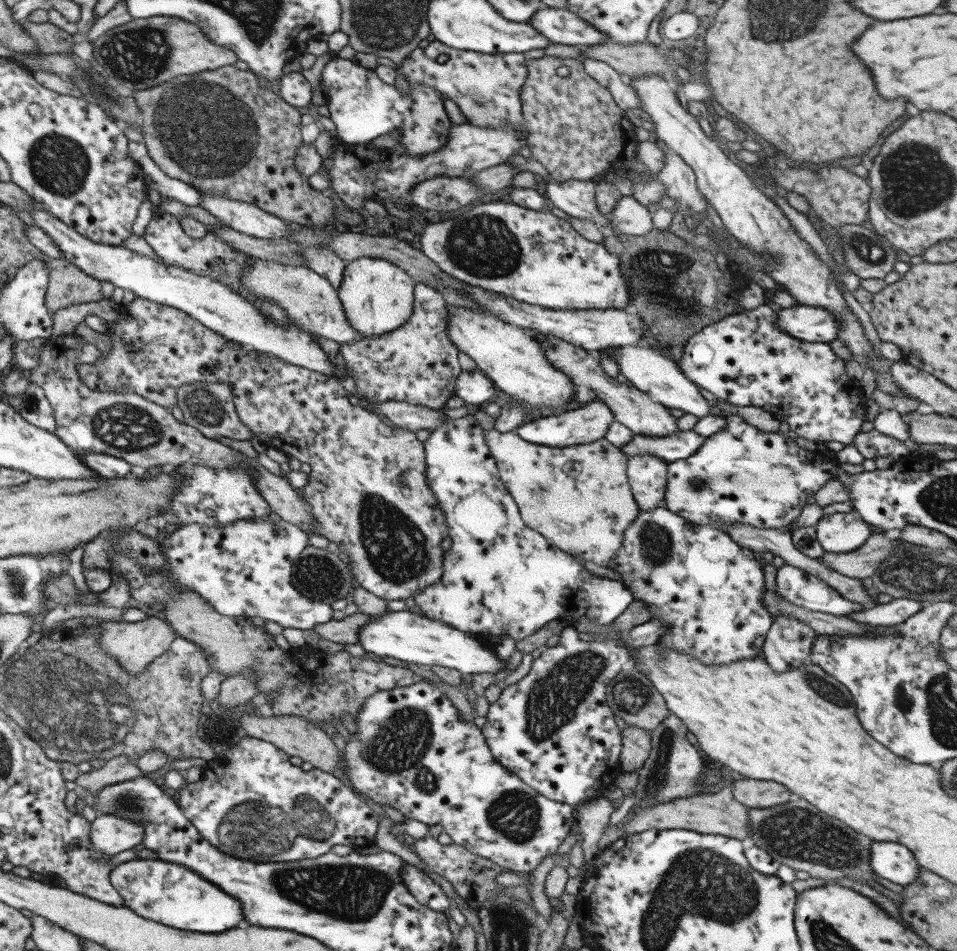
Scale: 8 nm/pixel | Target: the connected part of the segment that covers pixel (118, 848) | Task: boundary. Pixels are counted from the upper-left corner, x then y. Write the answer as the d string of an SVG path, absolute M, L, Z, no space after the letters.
M103 814L91 823L92 846L104 854L115 855L141 847L143 826L114 814Z

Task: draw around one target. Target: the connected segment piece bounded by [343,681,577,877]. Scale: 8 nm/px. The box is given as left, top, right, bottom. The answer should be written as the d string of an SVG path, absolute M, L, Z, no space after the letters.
M418 681L416 684L407 687L394 687L388 690L375 692L369 696L361 706L357 719L355 720L357 730L354 734L350 733L350 740L346 743L344 752L345 767L343 768L346 780L350 782L350 788L354 790L356 795L365 797L372 805L380 811L381 804L388 804L396 810L399 810L405 818L412 818L432 826L440 824L443 831L452 838L452 842L457 846L465 847L472 854L481 856L491 860L493 863L499 864L509 877L516 875L527 875L531 873L539 862L545 857L556 853L558 846L564 842L566 836L570 832L573 824L577 824L575 817L575 807L569 804L550 800L546 796L536 793L534 789L529 788L518 775L510 772L498 762L491 753L487 740L484 738L482 729L476 726L474 721L462 721L458 715L458 710L454 704L441 691L440 687L436 687L430 681Z

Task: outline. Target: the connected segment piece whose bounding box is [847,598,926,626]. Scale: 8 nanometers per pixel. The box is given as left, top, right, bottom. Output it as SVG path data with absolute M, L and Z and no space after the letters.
M894 598L889 603L876 604L863 611L847 614L847 617L872 626L895 626L910 618L914 613L920 612L925 605L924 602L911 598Z

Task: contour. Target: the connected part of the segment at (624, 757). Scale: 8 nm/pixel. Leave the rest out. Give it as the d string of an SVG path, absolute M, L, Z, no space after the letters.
M627 725L621 735L623 747L619 760L620 769L624 773L640 770L650 756L650 731Z

